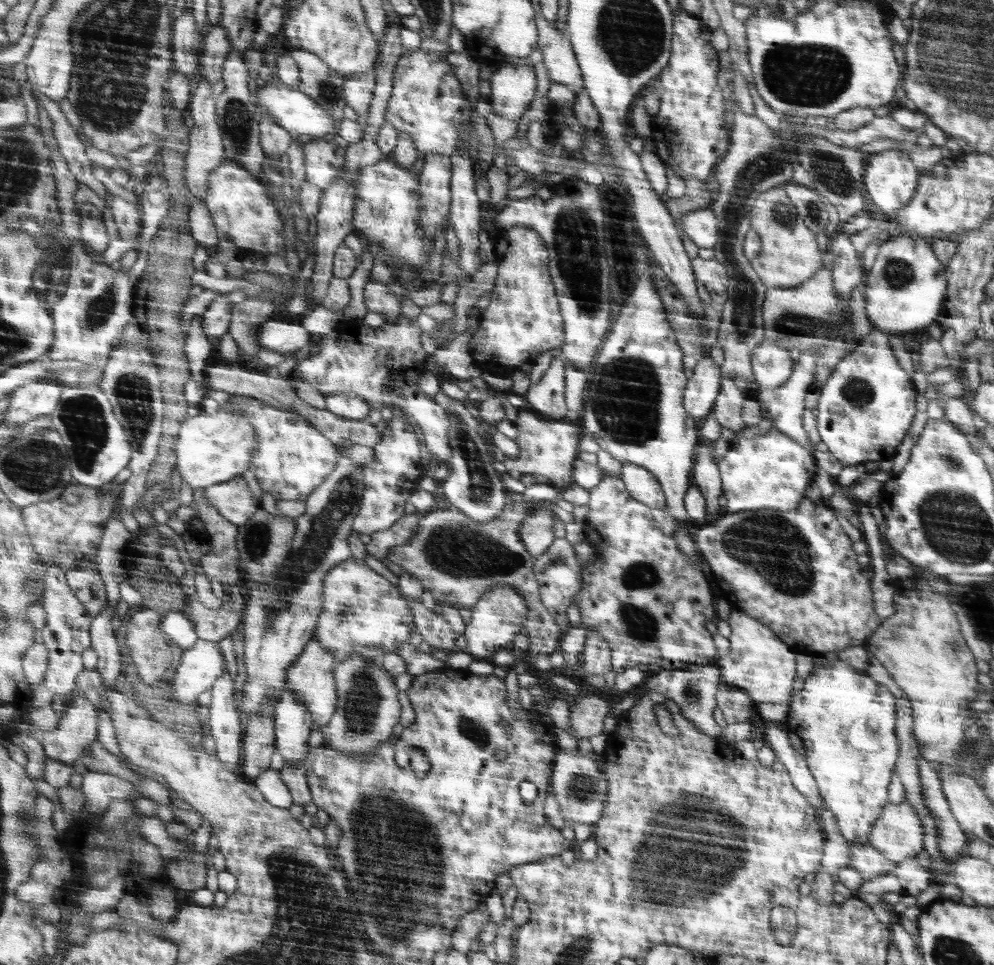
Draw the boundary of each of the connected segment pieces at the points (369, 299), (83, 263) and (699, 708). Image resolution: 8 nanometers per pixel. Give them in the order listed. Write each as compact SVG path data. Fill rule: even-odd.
M368 280L364 286L364 304L368 312L384 316L385 324L396 324L401 316L401 301L386 284Z
M40 102L41 128L44 136L48 138L48 148L54 152L53 164L56 170L56 181L58 181L60 212L63 213L64 227L62 234L66 234L66 240L71 249L71 270L66 296L60 298L54 306L54 318L56 319L57 341L54 344L50 357L56 360L82 360L88 366L100 366L102 370L108 366L112 358L114 344L122 338L130 322L135 320L134 312L137 310L134 294L136 286L140 284L147 266L149 264L150 246L152 239L159 231L161 221L172 210L172 194L169 183L164 178L154 178L146 192L142 194L140 207L142 215L142 234L140 236L140 250L138 259L130 271L124 272L120 268L112 268L110 264L103 261L98 262L92 252L86 250L84 239L82 239L82 214L80 205L76 202L76 192L80 190L80 181L66 159L66 155L60 149L58 137L56 137L55 123L52 116L46 110L46 106Z
M714 662L696 665L688 670L670 671L663 669L648 680L643 693L653 692L659 697L664 696L672 700L678 705L682 715L690 719L700 731L707 733L708 736L721 738L722 728L712 718L712 710L716 708L716 694L718 694L716 690L718 690L718 684L720 684L720 672L720 668Z

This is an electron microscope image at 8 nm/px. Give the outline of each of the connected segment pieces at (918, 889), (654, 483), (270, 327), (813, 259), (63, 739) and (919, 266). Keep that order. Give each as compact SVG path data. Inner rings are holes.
M914 857L896 863L893 873L899 878L903 892L916 897L933 884L931 869L920 865Z
M622 463L621 473L628 492L636 500L643 501L652 508L666 508L666 494L655 473L634 463Z
M270 318L261 326L262 329L257 333L258 348L278 351L282 355L308 346L310 338L314 338L300 324L288 322L284 318Z
M784 186L765 191L751 211L751 230L760 235L761 251L750 260L768 289L799 287L822 268L822 250L814 233L804 224Z
M87 697L68 704L60 726L42 733L41 739L50 759L75 763L90 753L98 740L98 708Z
M901 234L893 240L881 242L872 269L864 276L862 284L864 311L868 321L874 326L874 330L888 332L889 335L906 335L908 330L924 332L942 312L943 303L946 301L946 283L949 279L948 266L942 265L942 261L936 257L936 253L931 249L930 240Z

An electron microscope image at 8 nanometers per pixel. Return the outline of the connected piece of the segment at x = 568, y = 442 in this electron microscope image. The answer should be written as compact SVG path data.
M521 409L516 416L515 426L518 429L516 442L520 453L514 460L507 458L503 465L506 469L517 470L522 475L532 473L542 475L554 486L566 489L572 485L572 472L574 472L574 460L576 460L576 450L582 437L582 427L579 423L570 420L556 419L550 420L546 416L536 416L532 409Z

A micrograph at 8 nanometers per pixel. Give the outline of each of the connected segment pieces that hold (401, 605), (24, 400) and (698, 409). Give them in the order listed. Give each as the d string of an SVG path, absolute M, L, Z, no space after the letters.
M349 559L331 569L324 577L324 616L319 615L313 634L338 660L353 652L354 646L377 646L382 651L396 652L396 647L410 640L415 625L410 604L386 578L366 564Z
M44 378L15 390L10 394L12 400L3 424L10 426L31 424L39 420L40 416L43 418L51 416L62 400L64 388L60 380Z
M704 354L698 360L689 378L684 408L694 420L704 419L712 413L718 402L720 387L723 384L723 369L716 364L711 354Z

